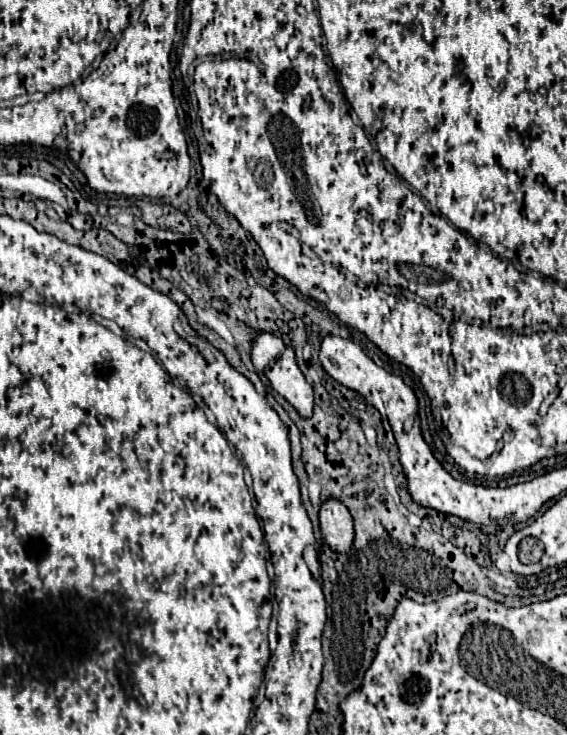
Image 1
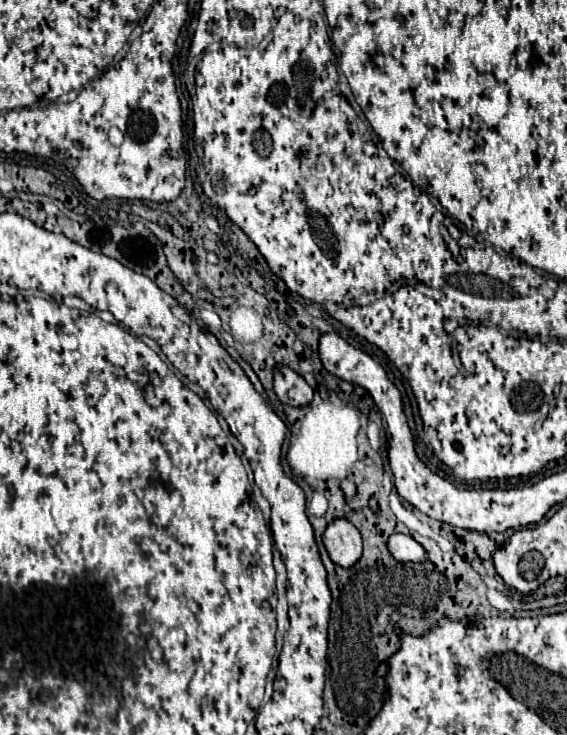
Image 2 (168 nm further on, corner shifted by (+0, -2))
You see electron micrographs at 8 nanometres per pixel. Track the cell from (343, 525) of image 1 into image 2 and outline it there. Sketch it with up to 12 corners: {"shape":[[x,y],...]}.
{"shape":[[333,520],[323,544],[331,560],[351,568],[363,552],[359,530]]}

